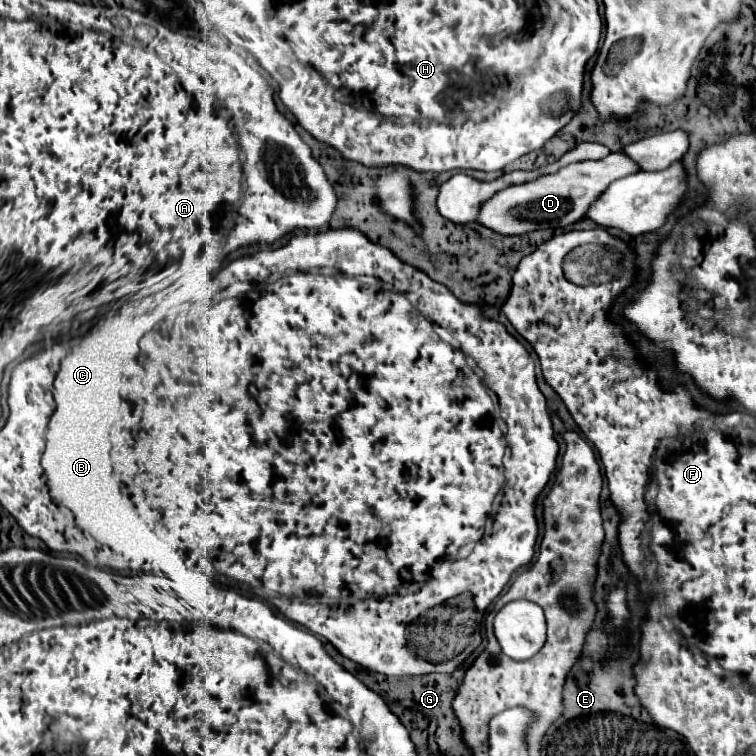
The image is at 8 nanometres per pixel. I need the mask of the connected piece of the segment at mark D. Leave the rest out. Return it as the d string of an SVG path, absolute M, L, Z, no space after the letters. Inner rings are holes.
M615 152L605 156L603 160L587 160L587 162L577 162L561 168L557 174L541 176L533 182L519 184L519 186L509 186L501 192L497 192L491 200L487 200L481 208L481 214L477 218L479 224L499 232L499 234L525 234L531 230L539 228L557 228L557 226L567 226L583 218L593 204L597 196L601 196L603 190L609 188L615 180L635 174L641 168L637 168L637 162L629 158L625 152Z

